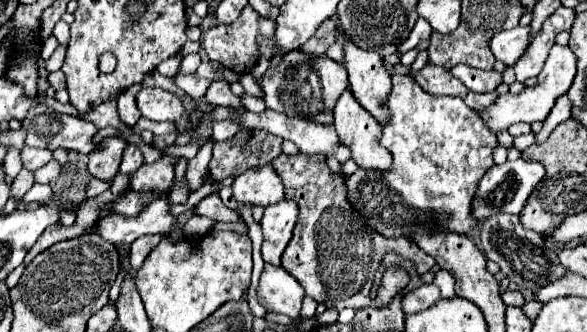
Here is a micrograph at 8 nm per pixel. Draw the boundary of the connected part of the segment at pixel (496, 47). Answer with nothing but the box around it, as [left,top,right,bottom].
[490,26,530,66]

